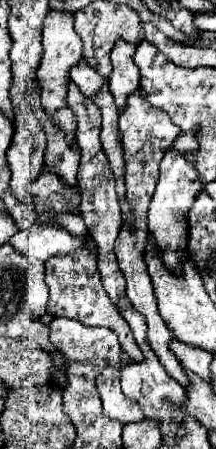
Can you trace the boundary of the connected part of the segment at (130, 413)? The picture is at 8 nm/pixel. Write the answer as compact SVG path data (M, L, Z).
M106 366L96 378L96 388L102 398L104 414L122 424L140 422L144 418L144 410L138 402L134 402L122 394L118 376L120 376L120 368Z

